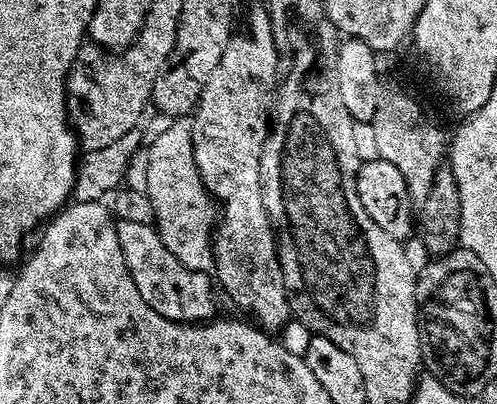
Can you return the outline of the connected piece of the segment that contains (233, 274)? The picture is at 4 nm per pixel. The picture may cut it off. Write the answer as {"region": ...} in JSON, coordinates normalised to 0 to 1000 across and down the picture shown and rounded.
{"region":[[[525,40],[511,50],[509,87],[503,94],[483,79],[471,82],[457,119],[449,119],[449,139],[441,158],[433,158],[433,178],[425,178],[400,238],[380,312],[388,406],[396,433],[419,470],[423,490],[441,512],[441,547],[425,582],[425,661],[429,658],[427,676],[433,681],[435,705],[445,705],[455,733],[481,765],[495,767],[503,777],[499,785],[533,822],[563,819],[586,787],[581,743],[565,696],[565,668],[557,644],[555,592],[553,582],[549,584],[553,569],[539,525],[531,520],[523,458],[517,453],[523,376],[543,312],[545,235],[561,203],[557,129],[561,114],[551,101],[539,42]]]}

